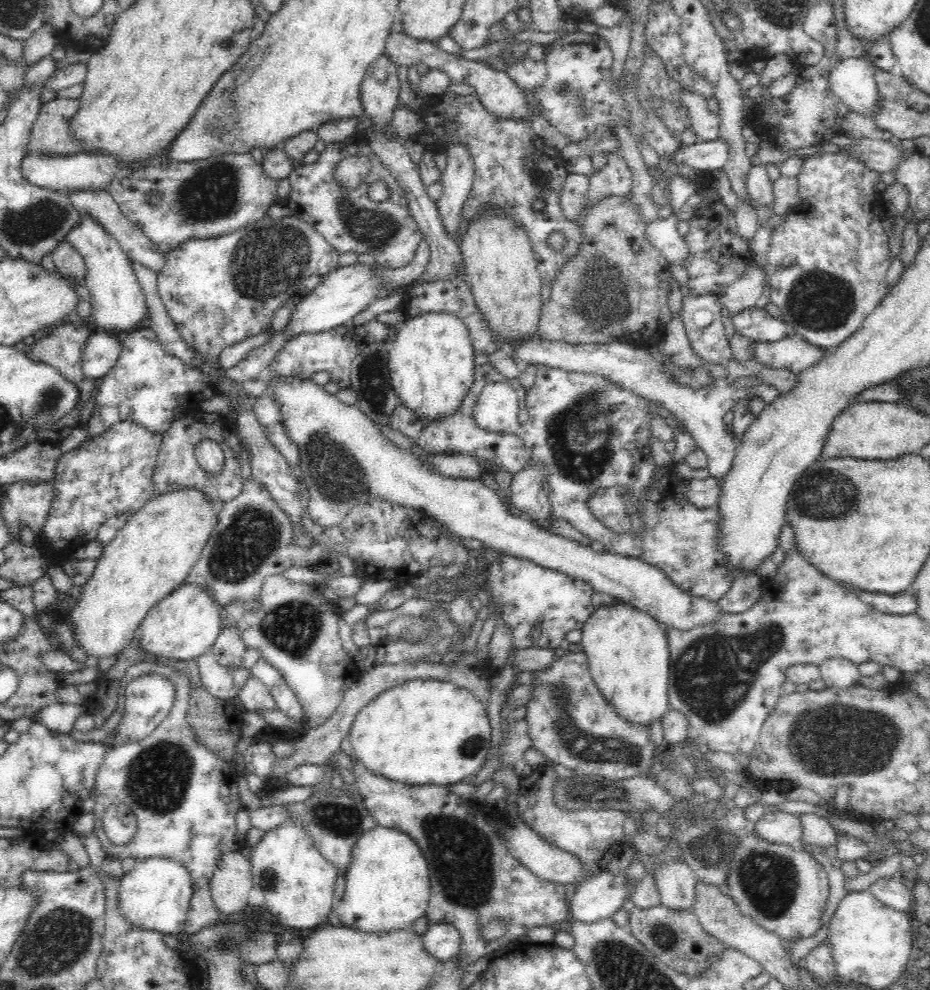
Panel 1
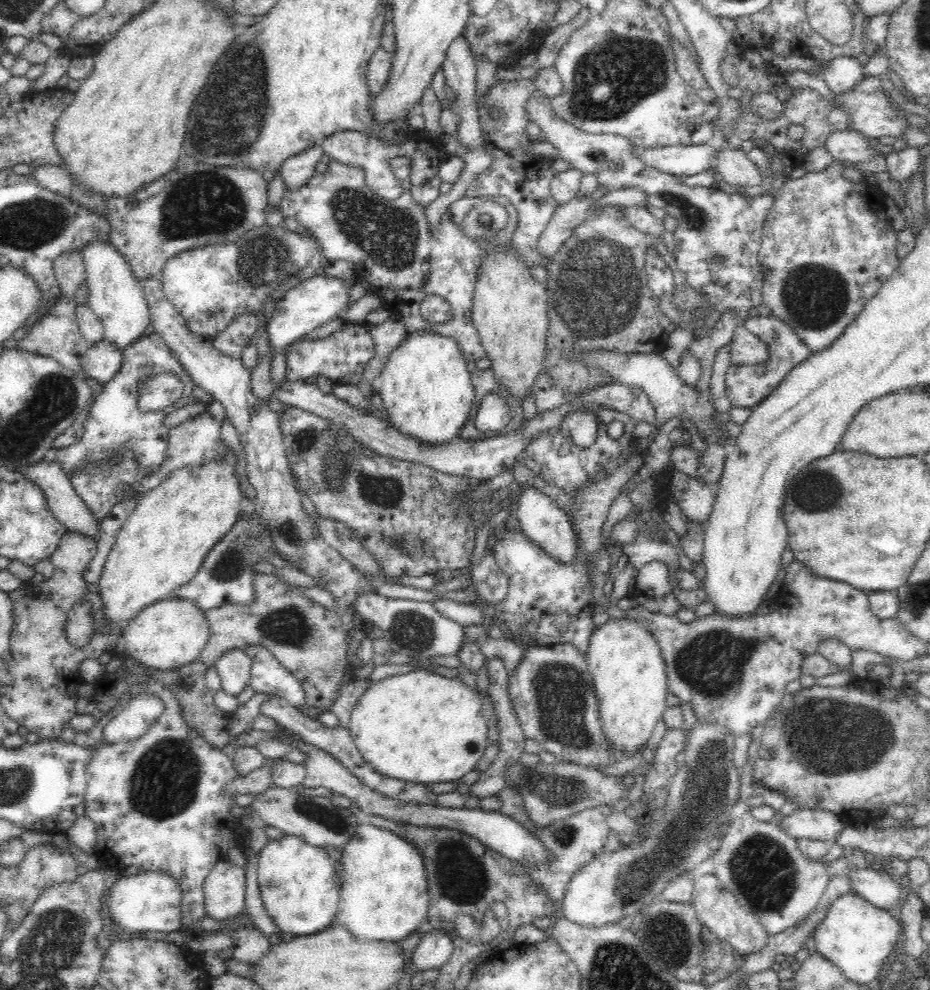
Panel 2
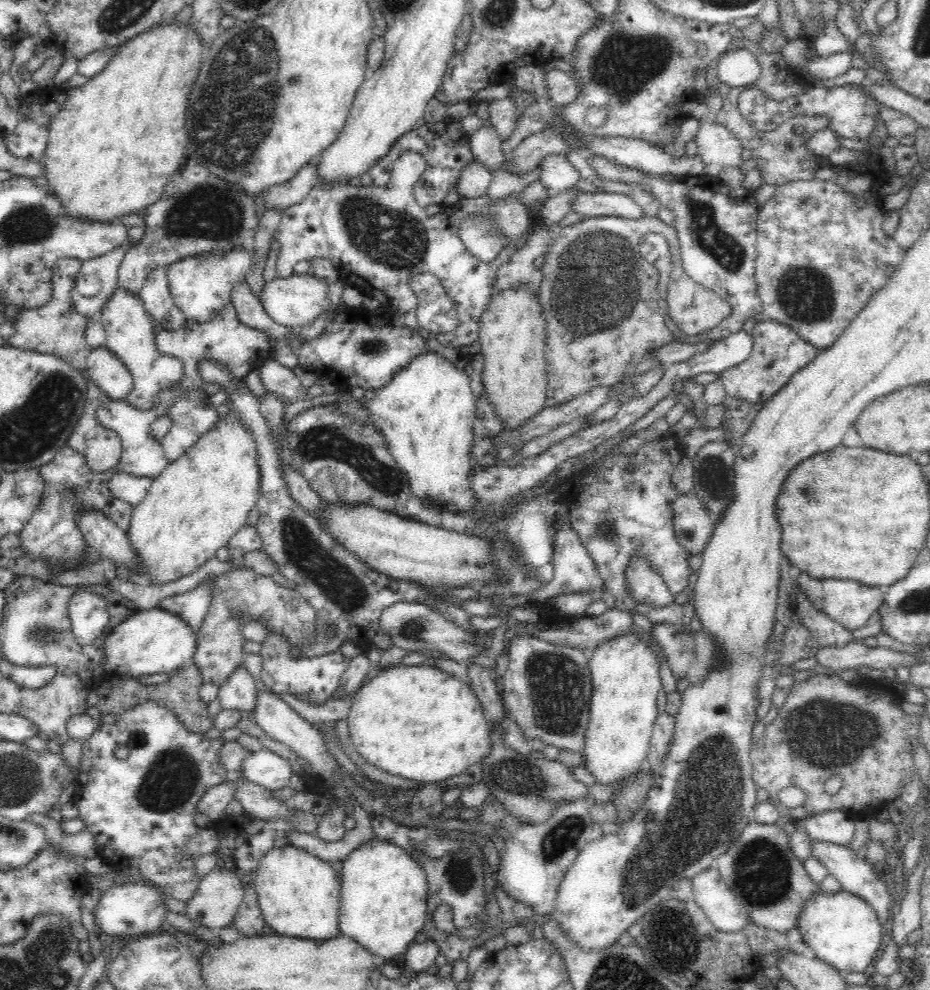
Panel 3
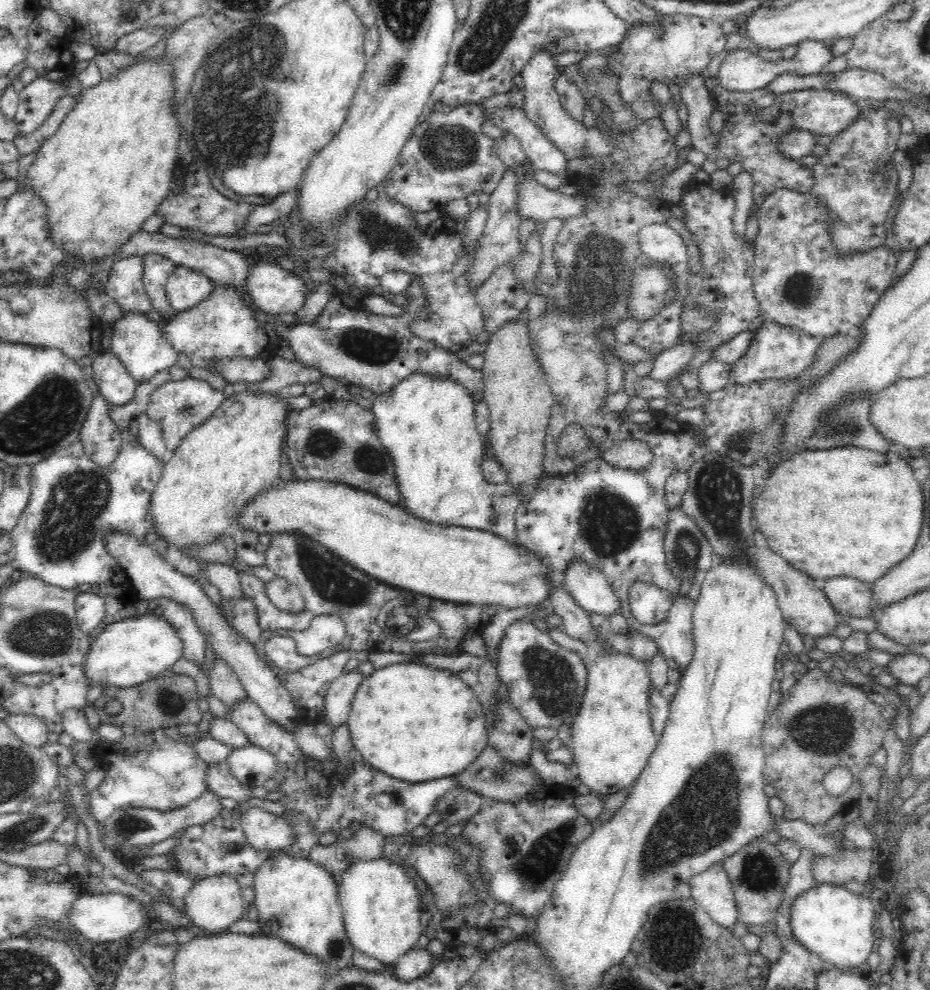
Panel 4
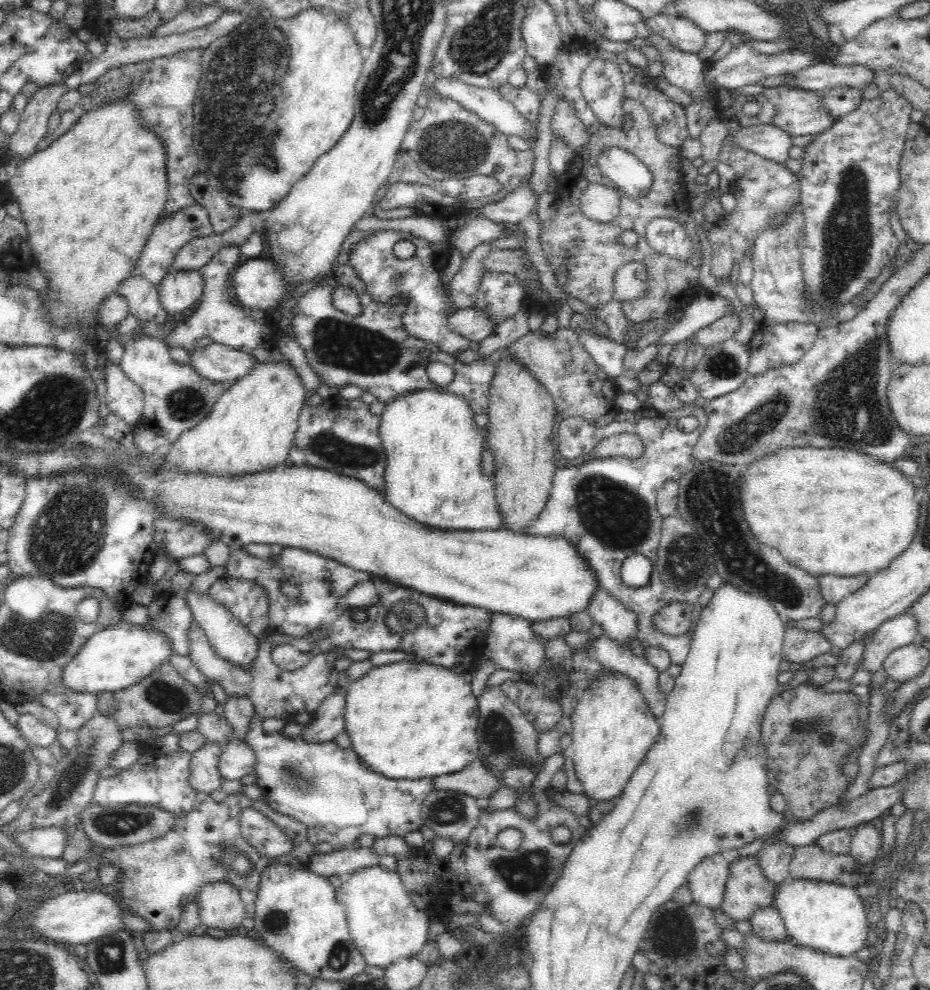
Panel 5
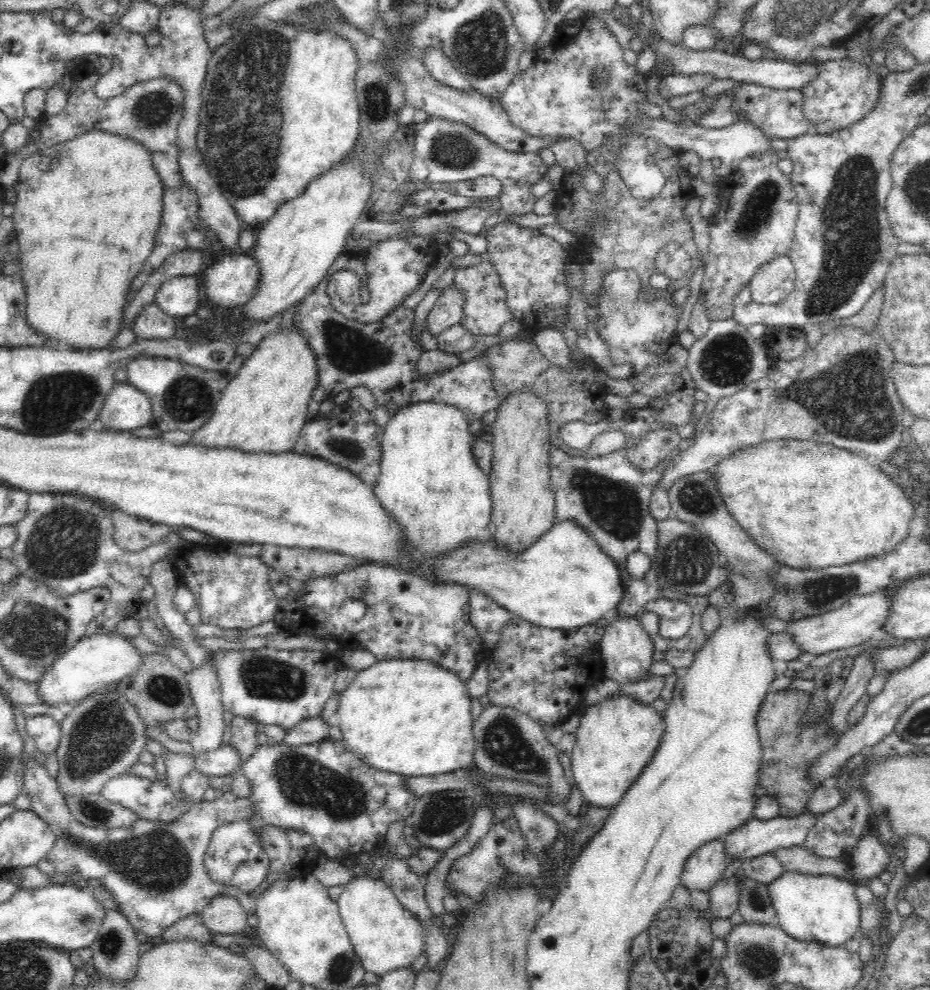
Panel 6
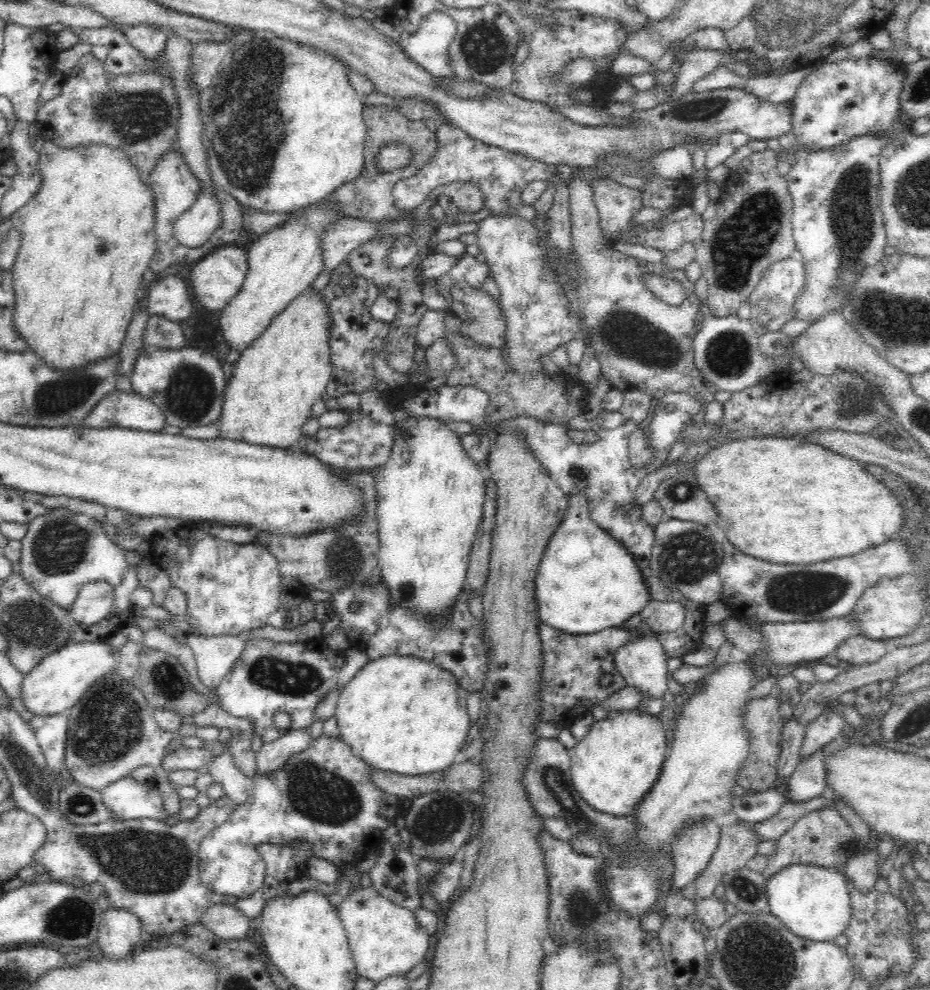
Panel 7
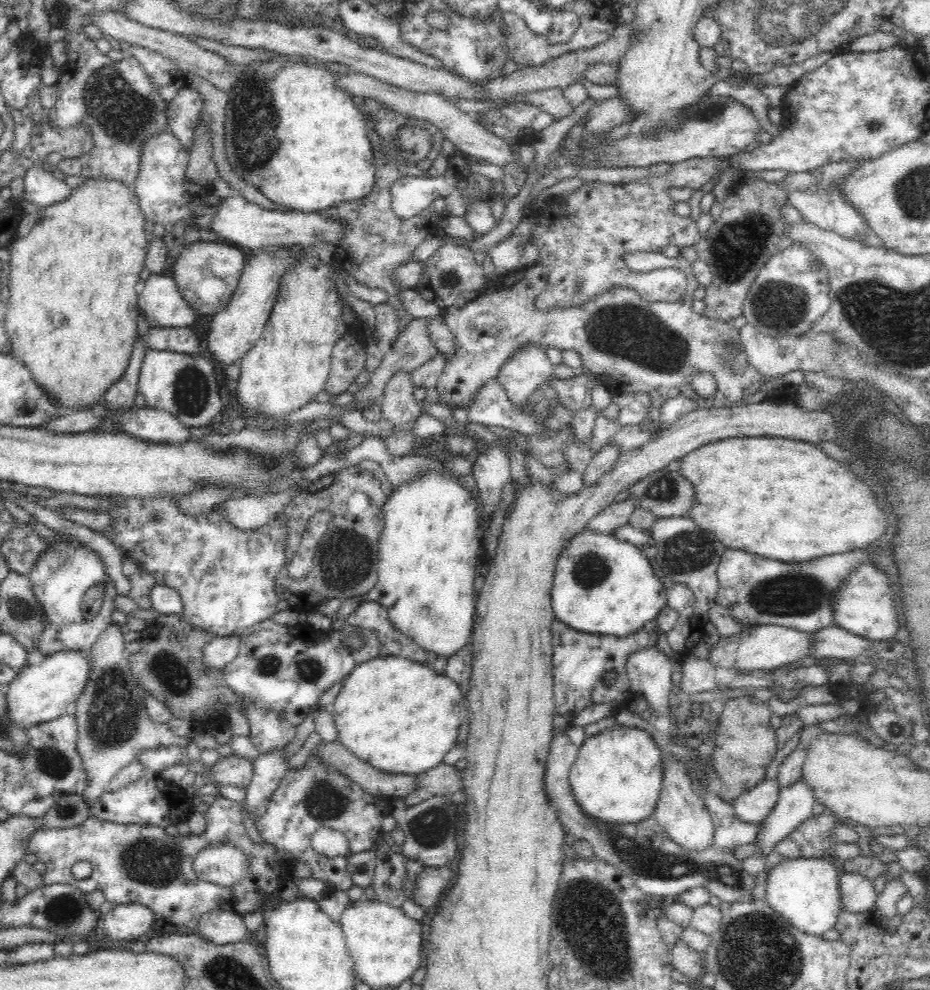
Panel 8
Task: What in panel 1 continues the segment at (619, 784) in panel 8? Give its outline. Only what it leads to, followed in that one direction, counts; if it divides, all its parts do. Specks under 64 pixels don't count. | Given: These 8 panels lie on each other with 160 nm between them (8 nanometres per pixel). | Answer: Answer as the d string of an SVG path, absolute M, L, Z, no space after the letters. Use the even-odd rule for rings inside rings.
M598 599L593 614L581 628L583 653L586 654L591 677L604 695L604 698L616 708L622 719L634 725L650 725L664 717L670 709L668 687L670 674L670 649L668 649L667 630L652 616L634 608L621 600Z

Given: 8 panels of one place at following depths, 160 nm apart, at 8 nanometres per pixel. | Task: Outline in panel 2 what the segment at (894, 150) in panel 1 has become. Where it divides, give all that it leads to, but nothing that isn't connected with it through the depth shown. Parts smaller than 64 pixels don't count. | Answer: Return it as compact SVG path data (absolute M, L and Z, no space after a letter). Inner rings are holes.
M855 129L838 130L828 136L825 147L834 157L834 160L846 164L868 163L875 157L883 157L880 150L876 150L869 144L870 139Z

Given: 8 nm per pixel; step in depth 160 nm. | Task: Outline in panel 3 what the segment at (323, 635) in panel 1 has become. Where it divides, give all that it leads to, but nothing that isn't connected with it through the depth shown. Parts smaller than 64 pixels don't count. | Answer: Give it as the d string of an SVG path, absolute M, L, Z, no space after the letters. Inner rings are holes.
M250 567L246 569L234 569L225 572L218 578L214 579L213 596L210 609L207 612L202 627L197 632L198 646L192 662L200 669L203 682L211 682L212 684L224 684L228 680L228 676L243 664L245 653L243 645L246 639L241 635L242 624L246 622L258 622L265 626L268 632L274 631L276 635L285 638L292 646L291 654L295 659L300 658L302 646L313 644L316 628L316 609L312 607L306 598L302 596L296 589L289 590L277 584L271 577L261 576Z

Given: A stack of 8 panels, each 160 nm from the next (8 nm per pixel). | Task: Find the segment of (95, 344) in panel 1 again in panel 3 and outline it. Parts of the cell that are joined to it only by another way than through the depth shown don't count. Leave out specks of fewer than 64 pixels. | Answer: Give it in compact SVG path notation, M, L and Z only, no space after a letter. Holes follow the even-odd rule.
M108 347L93 348L86 356L90 379L101 391L114 400L125 400L132 390L133 377L126 365Z

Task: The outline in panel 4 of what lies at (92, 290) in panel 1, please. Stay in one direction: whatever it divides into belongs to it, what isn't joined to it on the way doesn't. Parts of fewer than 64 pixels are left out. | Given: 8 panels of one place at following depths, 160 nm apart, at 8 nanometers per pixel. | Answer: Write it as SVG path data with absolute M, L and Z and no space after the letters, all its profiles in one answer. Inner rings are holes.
M122 309L122 316L111 325L110 352L120 359L138 385L149 382L164 369L176 365L182 366L182 353L174 350L174 347L162 336L161 328L148 319L146 314ZM184 378L176 382L166 382L162 386L156 387L151 392L146 414L157 420L162 427L162 438L166 443L166 449L174 452L183 438L196 426L206 422L216 409L223 403L224 393L214 390L208 382L195 380L194 378Z

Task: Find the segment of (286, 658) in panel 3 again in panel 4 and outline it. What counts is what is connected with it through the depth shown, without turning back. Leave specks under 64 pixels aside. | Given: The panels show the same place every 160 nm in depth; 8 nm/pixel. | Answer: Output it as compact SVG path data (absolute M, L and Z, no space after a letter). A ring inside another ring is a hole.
M318 616L308 629L300 631L300 655L323 653L332 646L340 645L344 638L345 625L338 616ZM341 651L332 654L330 657L322 657L321 660L314 662L314 664L308 664L294 670L294 672L276 673L279 680L284 685L284 688L289 692L292 697L296 708L298 708L298 722L300 725L306 725L311 723L320 722L324 718L325 710L325 698L333 683L334 679L337 679L342 673L344 673L344 668L348 664L349 659L353 656L350 651Z

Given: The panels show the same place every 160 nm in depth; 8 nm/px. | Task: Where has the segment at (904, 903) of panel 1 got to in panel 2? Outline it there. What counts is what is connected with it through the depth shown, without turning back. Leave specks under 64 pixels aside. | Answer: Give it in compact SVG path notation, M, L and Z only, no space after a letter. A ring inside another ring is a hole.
M872 863L864 870L851 867L847 875L851 880L852 891L865 898L870 904L898 915L898 908L904 898L899 881L884 871L880 871Z

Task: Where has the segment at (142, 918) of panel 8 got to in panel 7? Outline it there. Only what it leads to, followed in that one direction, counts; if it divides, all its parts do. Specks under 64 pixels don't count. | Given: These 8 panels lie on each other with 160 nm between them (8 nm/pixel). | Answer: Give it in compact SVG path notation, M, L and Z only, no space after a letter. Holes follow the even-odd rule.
M110 906L103 911L102 920L99 926L99 935L94 944L100 946L100 955L108 959L125 959L136 952L139 948L134 948L140 942L140 919L136 915L122 909Z

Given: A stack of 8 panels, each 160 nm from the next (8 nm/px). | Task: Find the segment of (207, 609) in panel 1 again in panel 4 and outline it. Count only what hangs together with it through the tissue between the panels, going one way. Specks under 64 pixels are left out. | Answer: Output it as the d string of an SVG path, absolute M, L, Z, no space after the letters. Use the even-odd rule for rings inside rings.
M152 614L136 615L108 624L92 642L84 672L90 684L136 686L168 671L184 656L184 644L178 631L164 618Z

